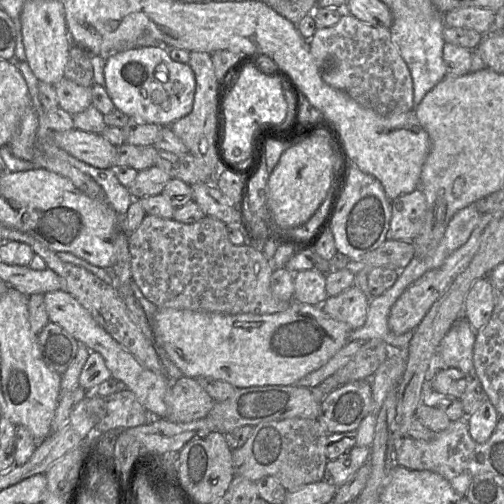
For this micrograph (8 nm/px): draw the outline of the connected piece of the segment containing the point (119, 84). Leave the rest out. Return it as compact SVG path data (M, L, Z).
M164 46L128 49L109 56L104 67L104 77L104 87L115 108L130 118L159 126L171 126L193 109L196 90L194 72L188 63L184 64L172 60L169 49Z

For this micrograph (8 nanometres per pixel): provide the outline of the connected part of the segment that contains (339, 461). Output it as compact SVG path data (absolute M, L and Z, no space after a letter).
M355 446L334 460L328 460L324 471L324 480L340 487L363 466L370 457L370 447Z

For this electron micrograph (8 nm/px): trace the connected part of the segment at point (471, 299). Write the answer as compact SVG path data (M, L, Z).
M485 276L471 287L464 303L464 317L477 332L488 323L493 310L493 289L488 277Z

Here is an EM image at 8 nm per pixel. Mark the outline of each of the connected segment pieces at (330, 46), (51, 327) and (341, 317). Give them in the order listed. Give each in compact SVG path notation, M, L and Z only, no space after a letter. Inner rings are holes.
M343 9L340 21L334 26L316 29L308 44L321 78L331 87L348 94L361 106L382 116L392 116L414 110L412 76L392 40L389 28L369 25Z
M48 322L38 334L38 344L47 367L62 375L75 358L79 342L60 325Z
M356 286L341 294L328 297L321 309L332 319L346 323L351 330L361 328L367 317L370 299Z

